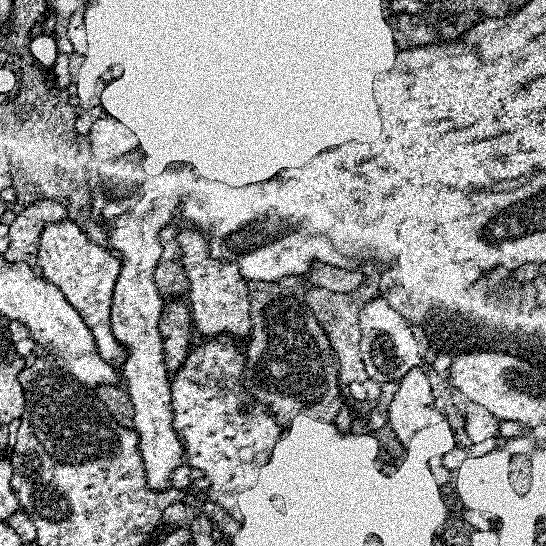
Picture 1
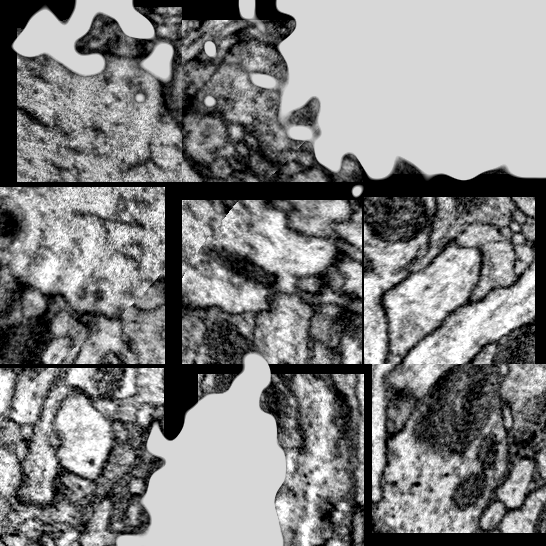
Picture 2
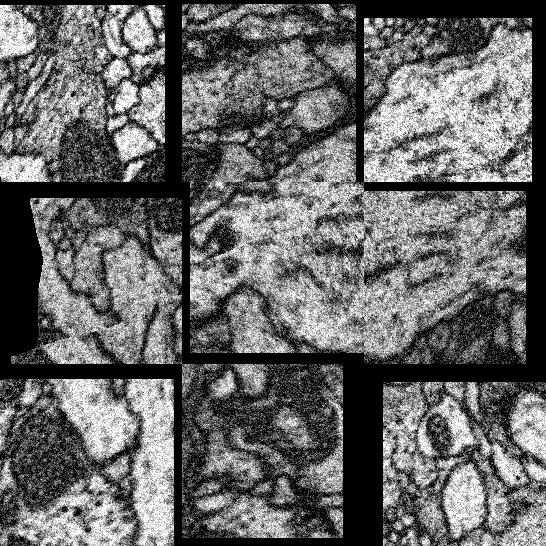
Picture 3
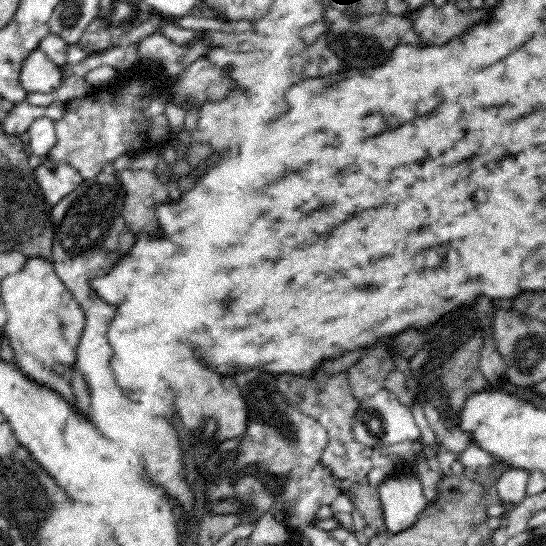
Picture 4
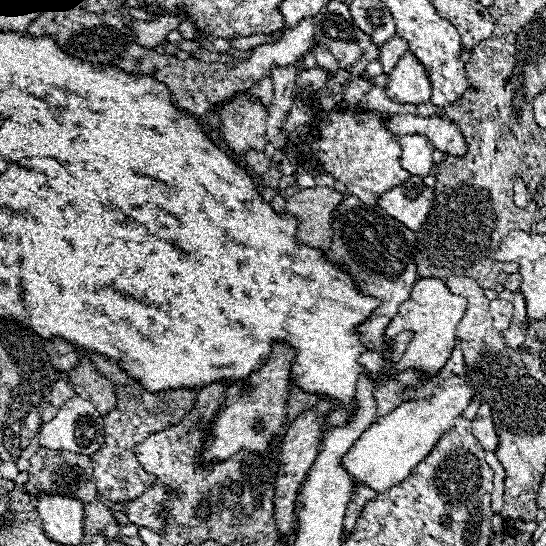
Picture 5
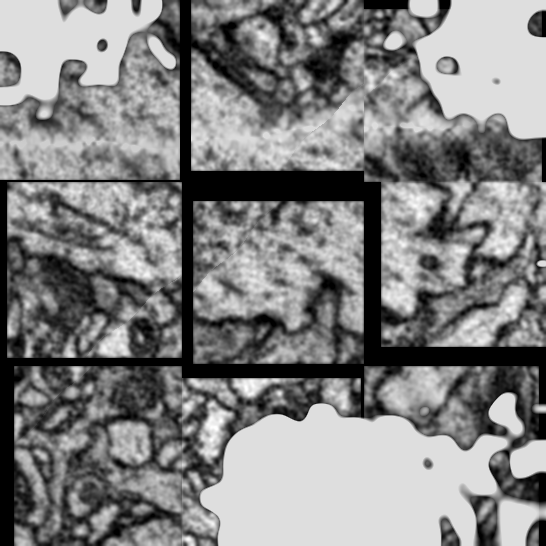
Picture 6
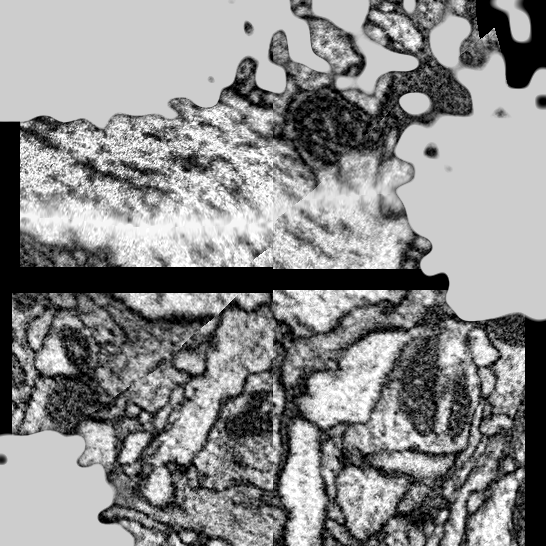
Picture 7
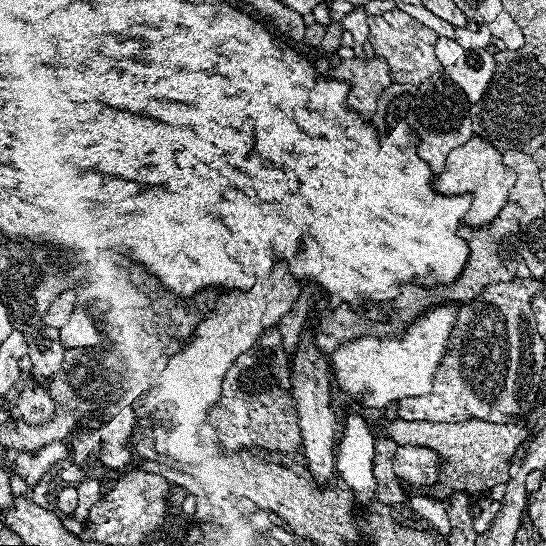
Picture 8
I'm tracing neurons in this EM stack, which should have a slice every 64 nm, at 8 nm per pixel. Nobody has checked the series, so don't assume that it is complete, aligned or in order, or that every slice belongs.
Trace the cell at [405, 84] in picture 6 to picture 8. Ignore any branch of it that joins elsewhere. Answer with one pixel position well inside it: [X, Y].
[407, 46]

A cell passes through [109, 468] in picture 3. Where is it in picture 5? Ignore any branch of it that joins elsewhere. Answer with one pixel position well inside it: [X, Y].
[364, 494]

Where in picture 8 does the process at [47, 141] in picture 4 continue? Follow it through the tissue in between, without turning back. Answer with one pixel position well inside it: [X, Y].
[449, 53]

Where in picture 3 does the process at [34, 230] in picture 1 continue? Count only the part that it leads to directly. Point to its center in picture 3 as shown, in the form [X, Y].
[89, 279]

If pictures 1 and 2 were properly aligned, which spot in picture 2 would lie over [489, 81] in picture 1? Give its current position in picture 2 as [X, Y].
[36, 92]

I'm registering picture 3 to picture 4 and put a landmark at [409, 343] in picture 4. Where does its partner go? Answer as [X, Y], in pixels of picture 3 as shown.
[435, 345]

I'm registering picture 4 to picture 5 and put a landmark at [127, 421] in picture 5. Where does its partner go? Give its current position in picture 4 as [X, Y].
[334, 409]

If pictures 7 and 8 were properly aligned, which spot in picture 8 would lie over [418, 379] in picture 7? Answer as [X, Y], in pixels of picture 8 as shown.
[482, 347]

